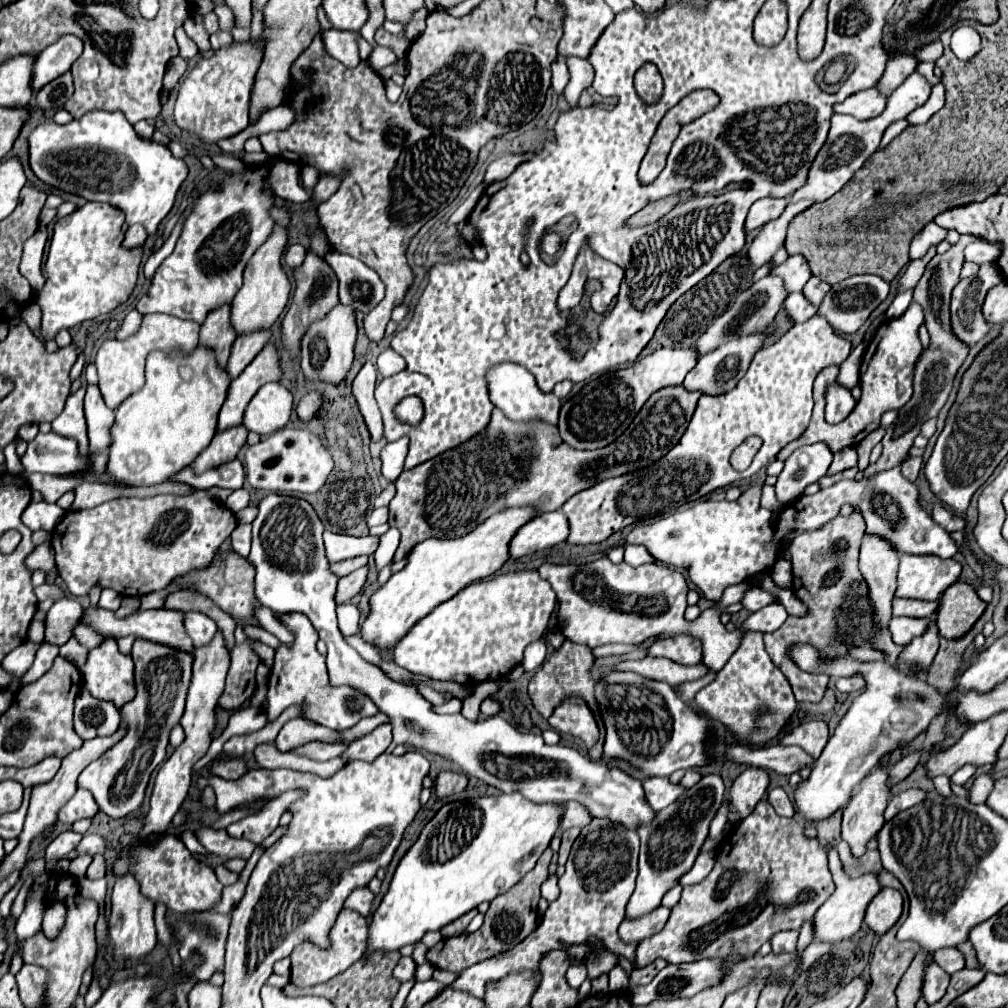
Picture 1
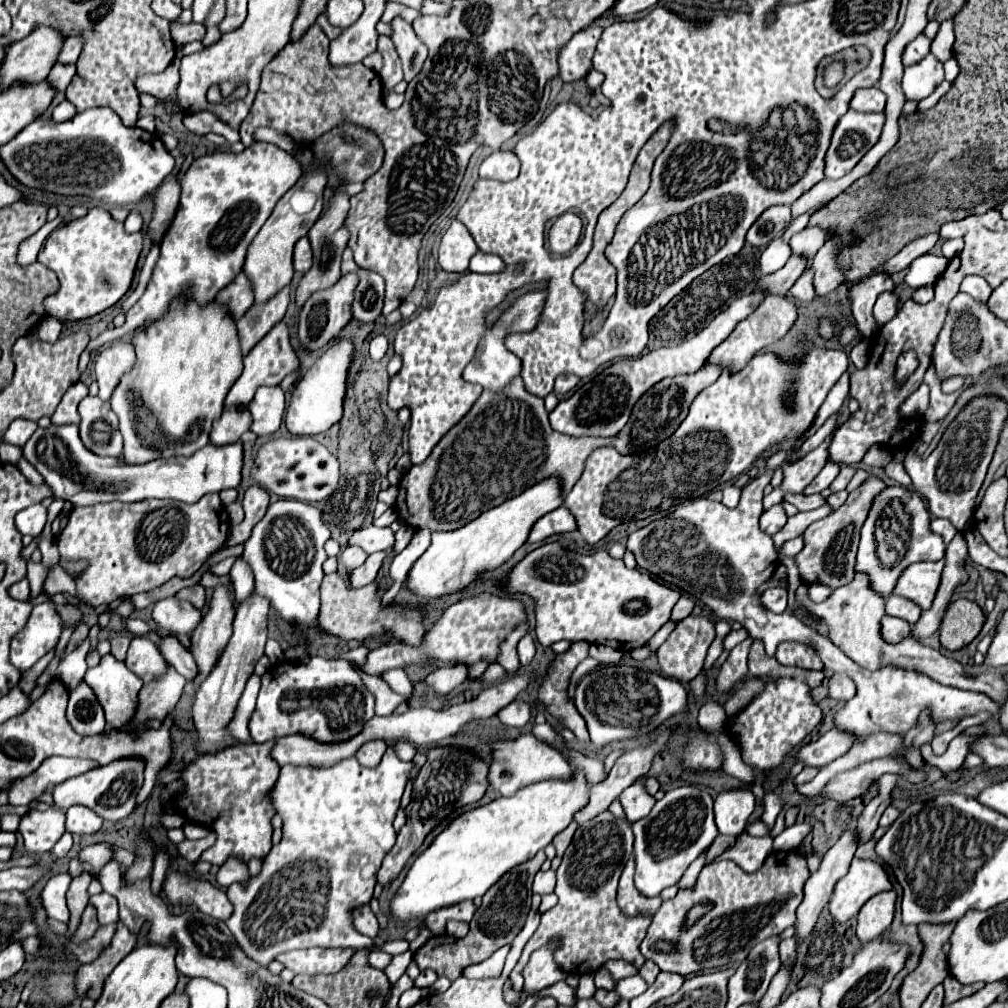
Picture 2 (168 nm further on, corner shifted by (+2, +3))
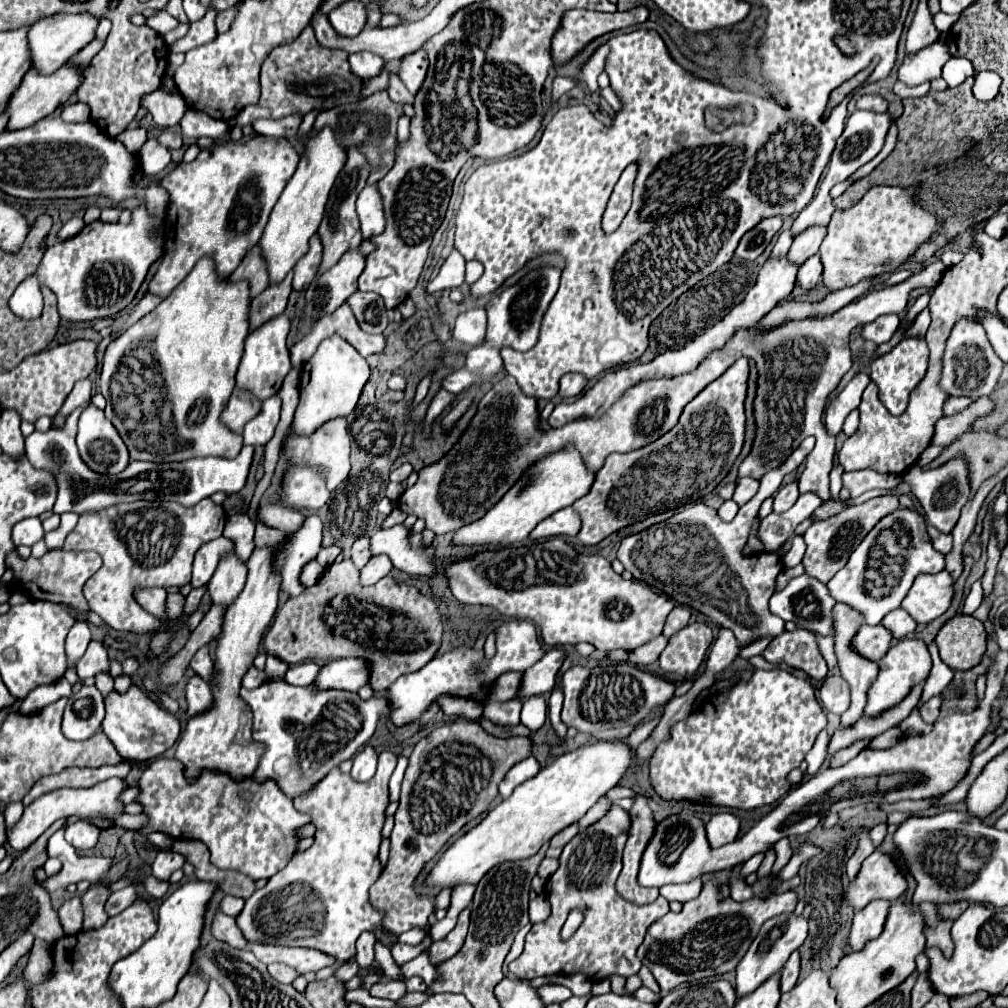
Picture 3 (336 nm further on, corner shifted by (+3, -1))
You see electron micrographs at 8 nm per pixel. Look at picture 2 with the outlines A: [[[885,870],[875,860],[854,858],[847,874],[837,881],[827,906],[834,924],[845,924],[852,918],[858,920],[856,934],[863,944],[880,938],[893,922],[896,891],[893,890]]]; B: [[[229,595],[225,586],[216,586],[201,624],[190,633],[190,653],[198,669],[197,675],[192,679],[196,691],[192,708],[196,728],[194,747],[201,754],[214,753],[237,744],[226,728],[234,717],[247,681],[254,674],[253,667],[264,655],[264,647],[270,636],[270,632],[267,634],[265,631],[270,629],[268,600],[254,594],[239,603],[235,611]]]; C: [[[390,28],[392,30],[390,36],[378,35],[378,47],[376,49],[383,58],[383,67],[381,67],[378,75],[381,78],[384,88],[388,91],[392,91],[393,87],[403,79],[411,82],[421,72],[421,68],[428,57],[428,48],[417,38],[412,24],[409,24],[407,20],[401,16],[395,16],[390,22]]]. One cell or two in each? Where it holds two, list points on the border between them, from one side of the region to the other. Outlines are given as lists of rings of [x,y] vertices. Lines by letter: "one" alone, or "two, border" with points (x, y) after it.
A: two, border (891, 889), (877, 892), (858, 911), (856, 917)
B: two, border (236, 611), (233, 614), (231, 634), (228, 641), (216, 660), (216, 664), (196, 691)
C: two, border (390, 36), (400, 59), (404, 78)

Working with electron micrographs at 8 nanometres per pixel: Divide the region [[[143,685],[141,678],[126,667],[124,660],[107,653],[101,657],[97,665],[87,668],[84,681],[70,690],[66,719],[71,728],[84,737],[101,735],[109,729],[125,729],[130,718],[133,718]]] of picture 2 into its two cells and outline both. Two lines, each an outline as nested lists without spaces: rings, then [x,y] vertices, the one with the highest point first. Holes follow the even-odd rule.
[[[107,653],[101,657],[97,665],[87,668],[84,682],[89,685],[99,700],[99,704],[103,707],[109,729],[111,731],[125,729],[137,708],[139,692],[144,685],[141,678],[126,667],[124,660],[117,659],[111,653]]]
[[[84,681],[69,692],[66,719],[71,728],[84,737],[109,731],[103,707]]]

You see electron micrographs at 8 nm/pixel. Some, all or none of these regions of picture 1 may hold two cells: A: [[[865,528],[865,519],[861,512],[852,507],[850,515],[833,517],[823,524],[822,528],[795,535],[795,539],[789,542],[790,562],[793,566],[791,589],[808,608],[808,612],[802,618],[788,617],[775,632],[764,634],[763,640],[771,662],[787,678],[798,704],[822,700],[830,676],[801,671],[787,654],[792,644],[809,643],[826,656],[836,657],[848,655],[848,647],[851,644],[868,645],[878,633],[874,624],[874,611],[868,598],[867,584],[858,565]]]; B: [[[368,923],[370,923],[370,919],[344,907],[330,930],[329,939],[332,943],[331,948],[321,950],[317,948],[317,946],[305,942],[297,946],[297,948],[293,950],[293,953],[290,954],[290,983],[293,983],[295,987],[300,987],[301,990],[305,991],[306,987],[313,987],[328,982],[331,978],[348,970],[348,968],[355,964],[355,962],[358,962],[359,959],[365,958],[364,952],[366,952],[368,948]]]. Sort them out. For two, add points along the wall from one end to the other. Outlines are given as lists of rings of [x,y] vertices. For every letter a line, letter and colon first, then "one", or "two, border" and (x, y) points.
A: one
B: one

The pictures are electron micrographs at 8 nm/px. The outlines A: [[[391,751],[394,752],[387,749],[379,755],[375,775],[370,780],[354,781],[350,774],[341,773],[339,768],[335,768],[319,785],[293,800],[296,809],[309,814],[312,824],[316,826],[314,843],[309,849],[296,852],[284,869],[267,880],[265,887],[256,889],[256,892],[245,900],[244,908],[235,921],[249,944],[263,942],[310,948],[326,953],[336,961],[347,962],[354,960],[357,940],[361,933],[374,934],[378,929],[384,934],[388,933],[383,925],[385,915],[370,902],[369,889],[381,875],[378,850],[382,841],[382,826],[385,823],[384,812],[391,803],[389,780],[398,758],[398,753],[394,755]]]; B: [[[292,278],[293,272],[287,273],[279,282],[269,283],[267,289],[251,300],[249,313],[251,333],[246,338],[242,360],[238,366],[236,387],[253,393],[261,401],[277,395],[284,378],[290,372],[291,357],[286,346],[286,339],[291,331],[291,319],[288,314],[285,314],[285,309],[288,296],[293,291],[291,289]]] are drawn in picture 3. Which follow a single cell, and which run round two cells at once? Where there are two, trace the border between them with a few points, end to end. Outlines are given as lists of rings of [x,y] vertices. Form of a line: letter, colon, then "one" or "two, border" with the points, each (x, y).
A: one
B: two, border (284, 314), (273, 316), (251, 330)

